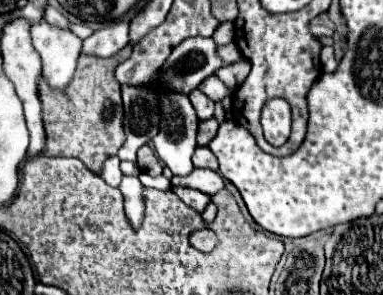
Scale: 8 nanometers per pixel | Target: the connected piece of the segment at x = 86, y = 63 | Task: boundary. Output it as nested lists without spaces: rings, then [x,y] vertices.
[[[127,45],[107,59],[81,53],[75,77],[69,83],[69,91],[53,89],[43,77],[39,79],[37,89],[43,107],[43,129],[47,139],[41,153],[43,157],[75,157],[83,161],[85,167],[91,167],[93,173],[99,173],[103,161],[119,151],[125,141],[125,133],[121,87],[115,81],[115,67],[131,55],[131,49],[133,47]]]

